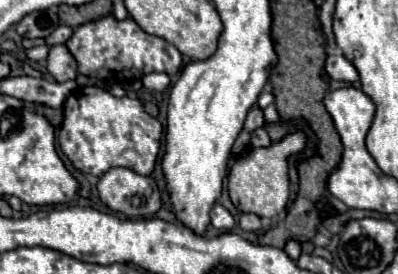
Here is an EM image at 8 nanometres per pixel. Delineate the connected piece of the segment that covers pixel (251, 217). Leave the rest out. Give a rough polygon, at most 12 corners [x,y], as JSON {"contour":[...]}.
{"contour":[[242,214],[238,224],[246,232],[256,232],[262,222],[256,214]]}

